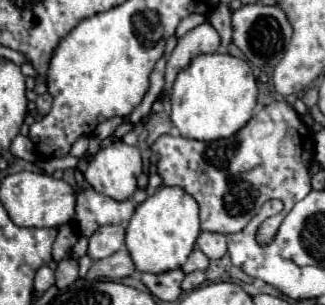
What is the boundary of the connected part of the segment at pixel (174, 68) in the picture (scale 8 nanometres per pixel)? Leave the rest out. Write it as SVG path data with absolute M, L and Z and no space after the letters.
M208 21L188 31L184 37L180 37L166 63L166 87L164 87L166 95L180 69L184 69L196 55L216 53L218 49L220 49L220 35Z

